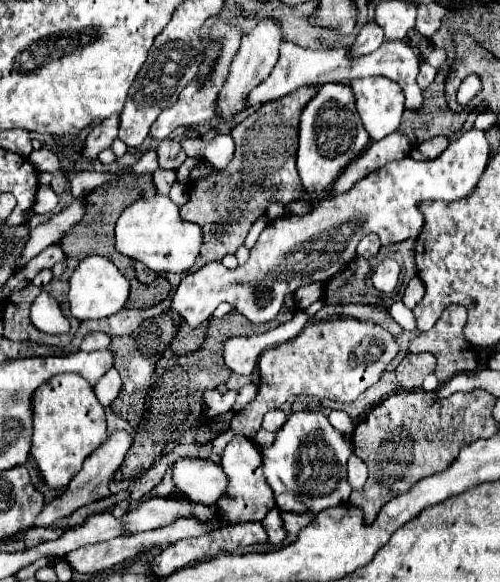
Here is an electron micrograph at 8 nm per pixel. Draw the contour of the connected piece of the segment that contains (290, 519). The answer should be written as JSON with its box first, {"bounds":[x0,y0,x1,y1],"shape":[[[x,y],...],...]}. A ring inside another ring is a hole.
{"bounds":[282,513,312,533],"shape":[[[284,513],[282,515],[282,521],[284,521],[284,529],[288,531],[288,533],[298,533],[306,523],[310,523],[312,521],[312,513],[302,513],[302,515],[296,515],[296,513]]]}

